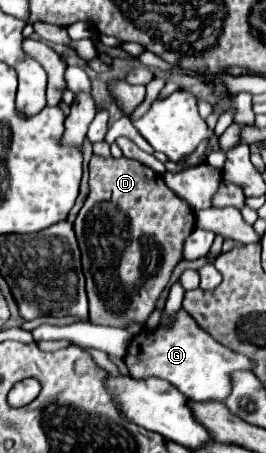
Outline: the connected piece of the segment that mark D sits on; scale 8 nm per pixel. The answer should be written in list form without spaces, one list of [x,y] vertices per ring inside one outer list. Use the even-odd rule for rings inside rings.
[[[94,154],[92,160],[90,160],[90,194],[88,194],[88,198],[86,198],[82,210],[78,212],[78,218],[74,222],[74,232],[76,232],[76,238],[78,238],[80,250],[82,250],[82,266],[84,266],[84,276],[86,276],[88,302],[90,302],[90,322],[94,322],[94,324],[110,324],[110,326],[118,326],[118,328],[124,328],[132,320],[144,324],[146,318],[150,316],[150,312],[156,308],[156,300],[158,300],[160,292],[164,290],[164,286],[168,284],[174,266],[182,260],[182,244],[190,236],[190,232],[194,230],[194,222],[196,222],[194,220],[194,210],[182,198],[178,198],[174,192],[170,192],[170,188],[164,184],[160,174],[156,174],[148,166],[142,166],[136,160],[102,158],[102,156]]]

